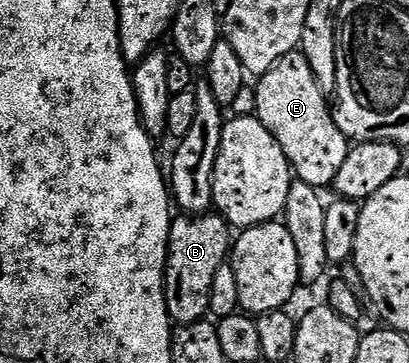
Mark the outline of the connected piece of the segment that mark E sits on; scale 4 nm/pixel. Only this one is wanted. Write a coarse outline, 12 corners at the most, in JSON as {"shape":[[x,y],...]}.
{"shape":[[303,51],[255,90],[255,115],[295,175],[319,190],[348,158]]}

